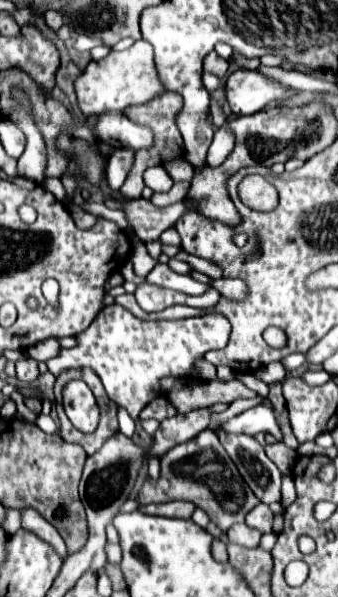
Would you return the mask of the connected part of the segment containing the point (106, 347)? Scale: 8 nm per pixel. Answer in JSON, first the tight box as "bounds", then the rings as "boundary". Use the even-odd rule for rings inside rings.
{"bounds":[47,305,231,419],"boundary":[[[107,305],[89,329],[77,335],[77,347],[61,349],[57,357],[47,361],[47,367],[53,375],[71,367],[91,367],[101,377],[109,399],[125,407],[131,419],[139,419],[141,409],[159,395],[161,377],[189,375],[197,357],[227,345],[229,333],[231,323],[219,313],[177,321],[141,321],[121,305]],[[183,327],[195,327],[195,331]]]}

